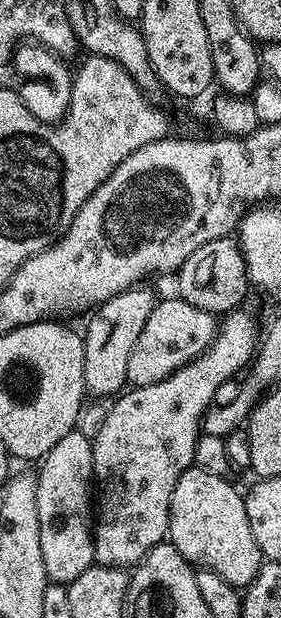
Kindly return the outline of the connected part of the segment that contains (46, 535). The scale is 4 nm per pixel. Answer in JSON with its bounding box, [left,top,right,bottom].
[36,430,96,586]

